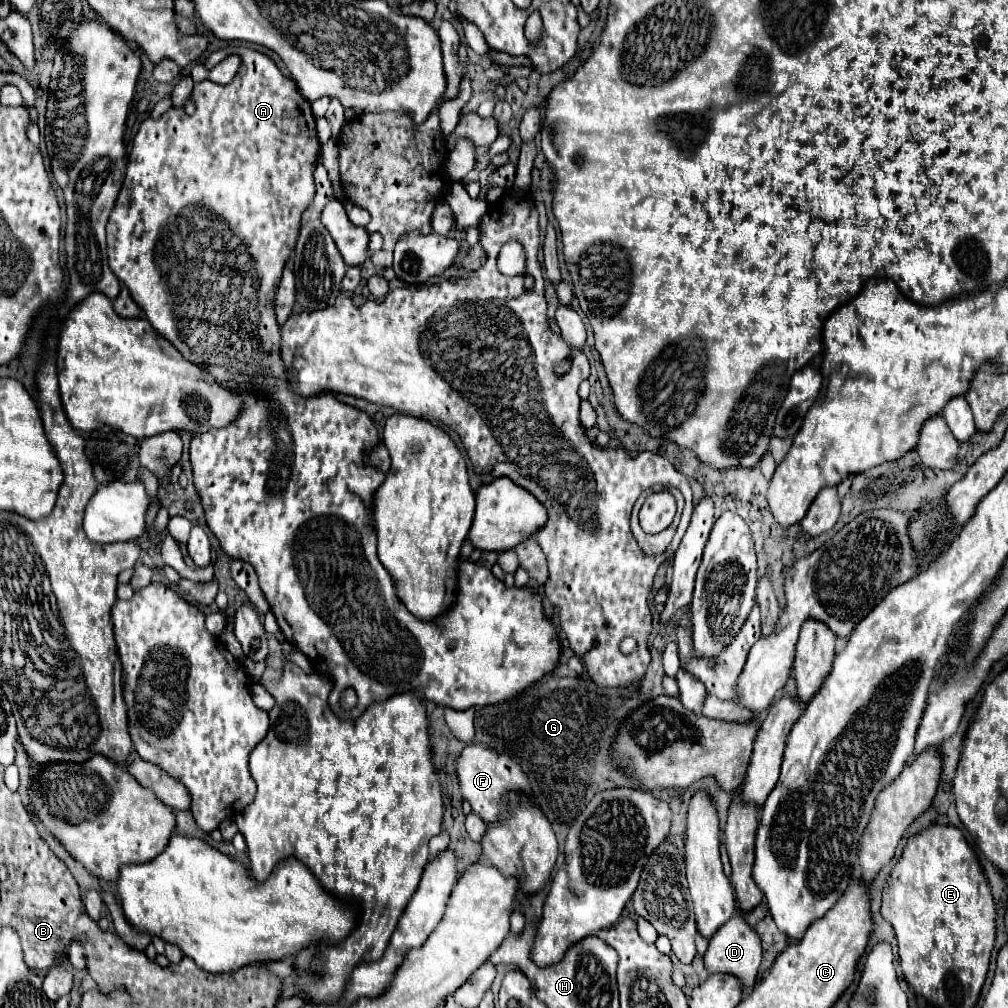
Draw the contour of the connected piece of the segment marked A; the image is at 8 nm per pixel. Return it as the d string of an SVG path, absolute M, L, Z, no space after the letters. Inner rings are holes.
M226 47L218 49L208 55L206 69L212 69L216 63L226 59L228 55L240 57L240 67L234 75L234 79L228 85L218 85L210 79L204 79L202 83L194 85L192 97L196 103L196 113L186 115L180 107L172 107L168 113L164 113L160 119L148 117L132 143L130 155L128 155L128 171L120 189L120 195L116 199L116 205L108 219L108 263L114 275L128 287L132 299L142 309L144 317L152 323L152 327L166 337L186 359L190 359L194 365L208 367L208 371L228 383L228 387L238 389L244 397L244 411L242 415L230 423L228 427L216 429L212 433L200 433L194 435L190 443L190 461L194 467L194 485L200 495L200 501L204 505L206 523L210 531L220 541L226 555L234 559L242 559L250 563L258 575L260 589L276 615L276 621L280 625L280 631L284 633L286 641L294 643L300 651L308 655L312 661L312 667L324 675L332 677L334 689L330 693L330 707L340 719L356 719L356 715L362 715L362 711L374 703L384 701L390 695L414 691L420 687L426 687L426 699L434 701L438 705L450 707L450 709L470 709L470 707L486 707L488 703L502 703L504 699L512 699L512 695L520 695L524 687L530 687L532 683L538 683L546 675L550 675L558 667L560 659L560 637L552 621L544 615L544 603L538 593L532 593L528 587L506 587L500 579L492 575L486 567L466 561L464 569L460 569L458 575L458 595L456 603L450 611L440 615L436 621L420 621L410 615L410 611L404 607L404 603L398 599L394 591L392 577L382 567L378 555L376 555L376 531L372 531L372 491L384 483L384 473L376 467L366 467L366 451L370 453L372 447L380 443L378 431L368 415L364 415L358 409L352 409L344 403L340 403L333 393L322 393L316 397L300 397L292 391L286 379L286 367L280 359L280 331L278 323L274 319L274 293L284 269L284 263L290 255L290 251L296 245L298 229L300 229L300 215L310 205L314 197L314 167L316 167L316 155L318 155L318 139L314 131L314 117L310 103L298 93L296 83L292 79L284 77L280 69L274 65L272 59L266 55L252 51L248 47ZM352 687L358 695L358 703L354 709L346 711L340 707L340 695L344 689Z

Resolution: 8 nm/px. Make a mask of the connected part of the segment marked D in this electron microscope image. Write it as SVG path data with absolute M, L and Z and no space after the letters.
M734 915L732 921L724 923L724 927L720 927L716 931L716 935L710 939L708 951L704 955L704 965L706 965L708 973L728 973L728 975L736 975L744 983L744 991L750 989L756 983L756 975L758 975L760 961L762 961L760 937L756 935L756 931L740 915Z

